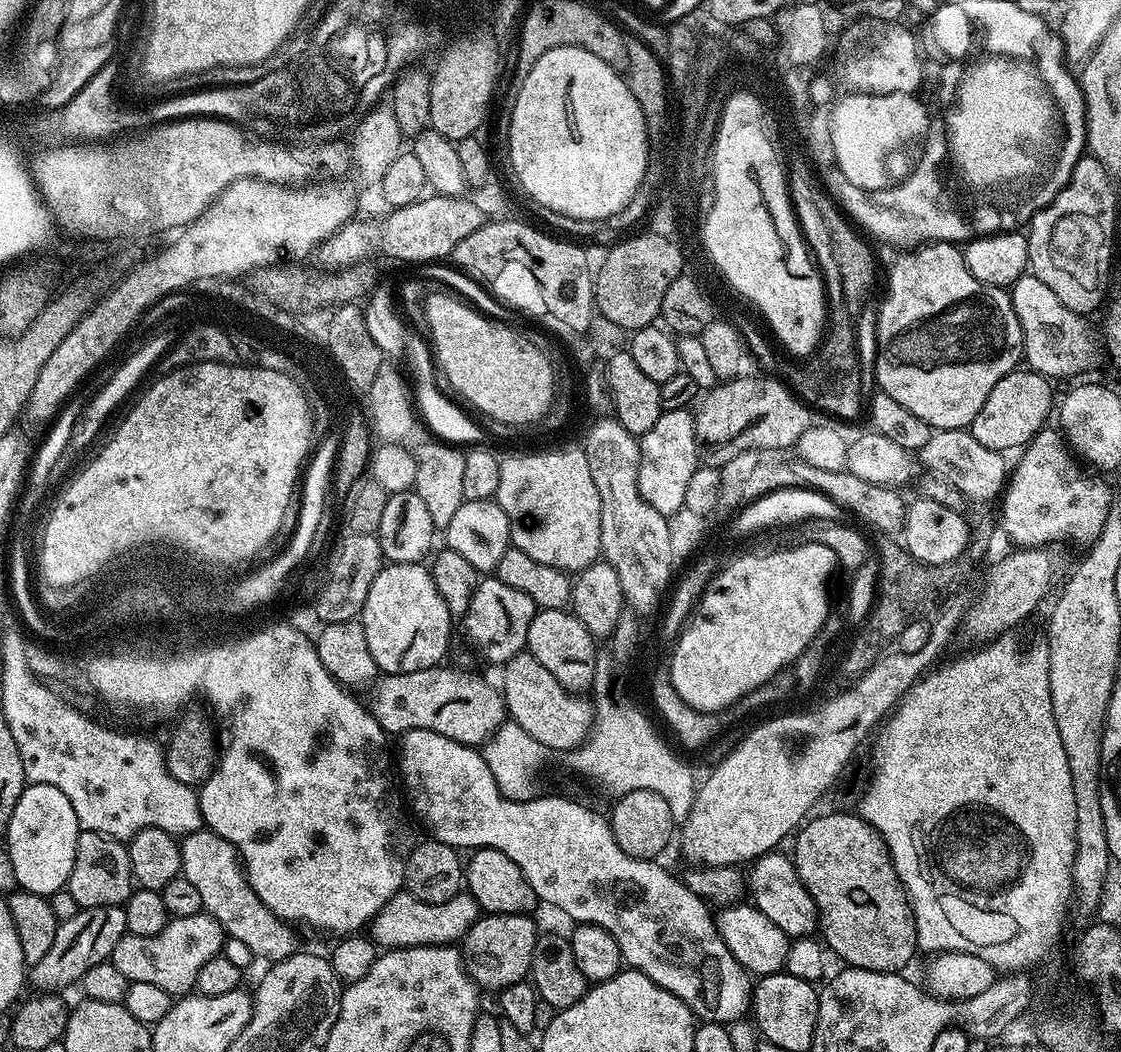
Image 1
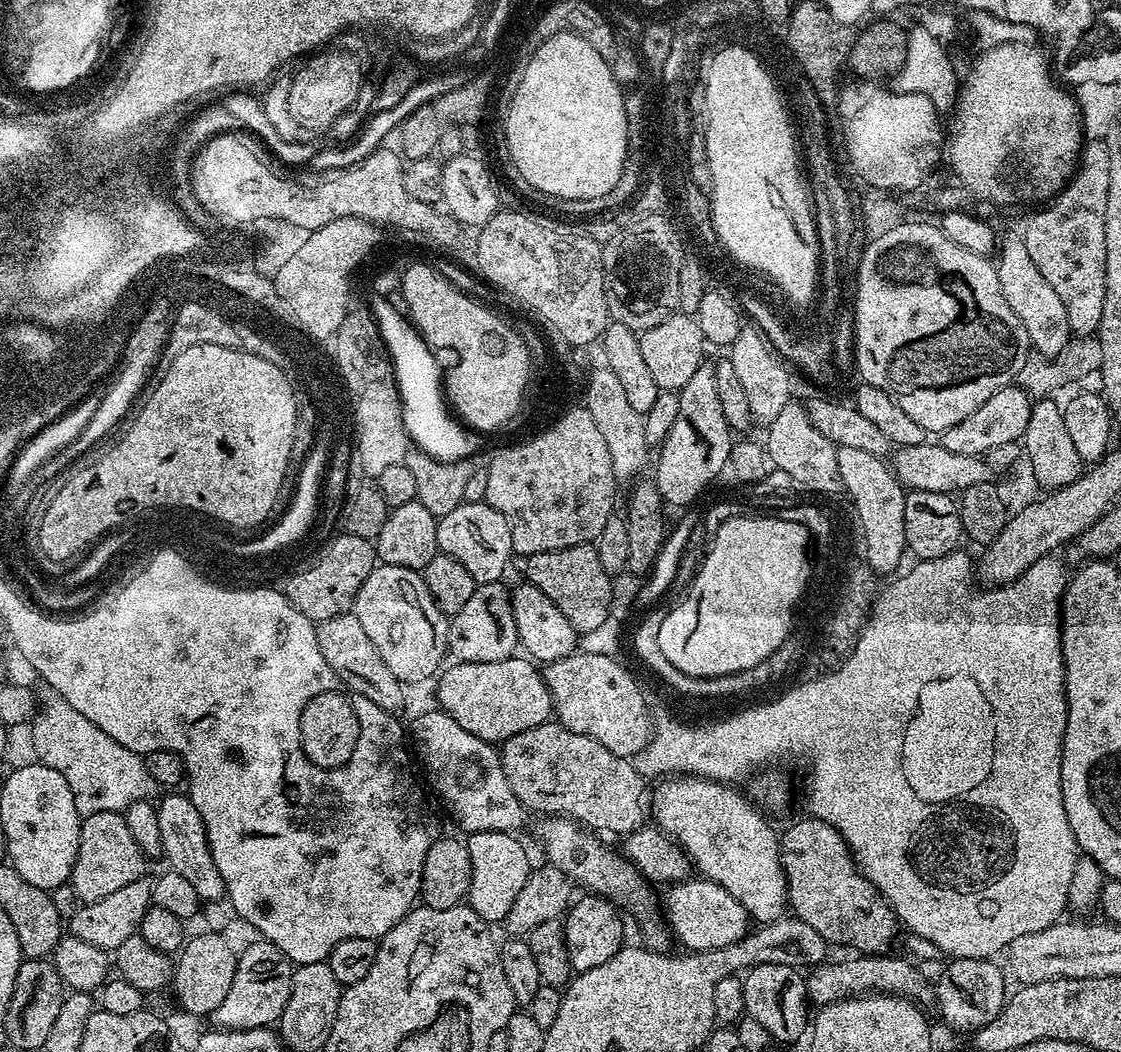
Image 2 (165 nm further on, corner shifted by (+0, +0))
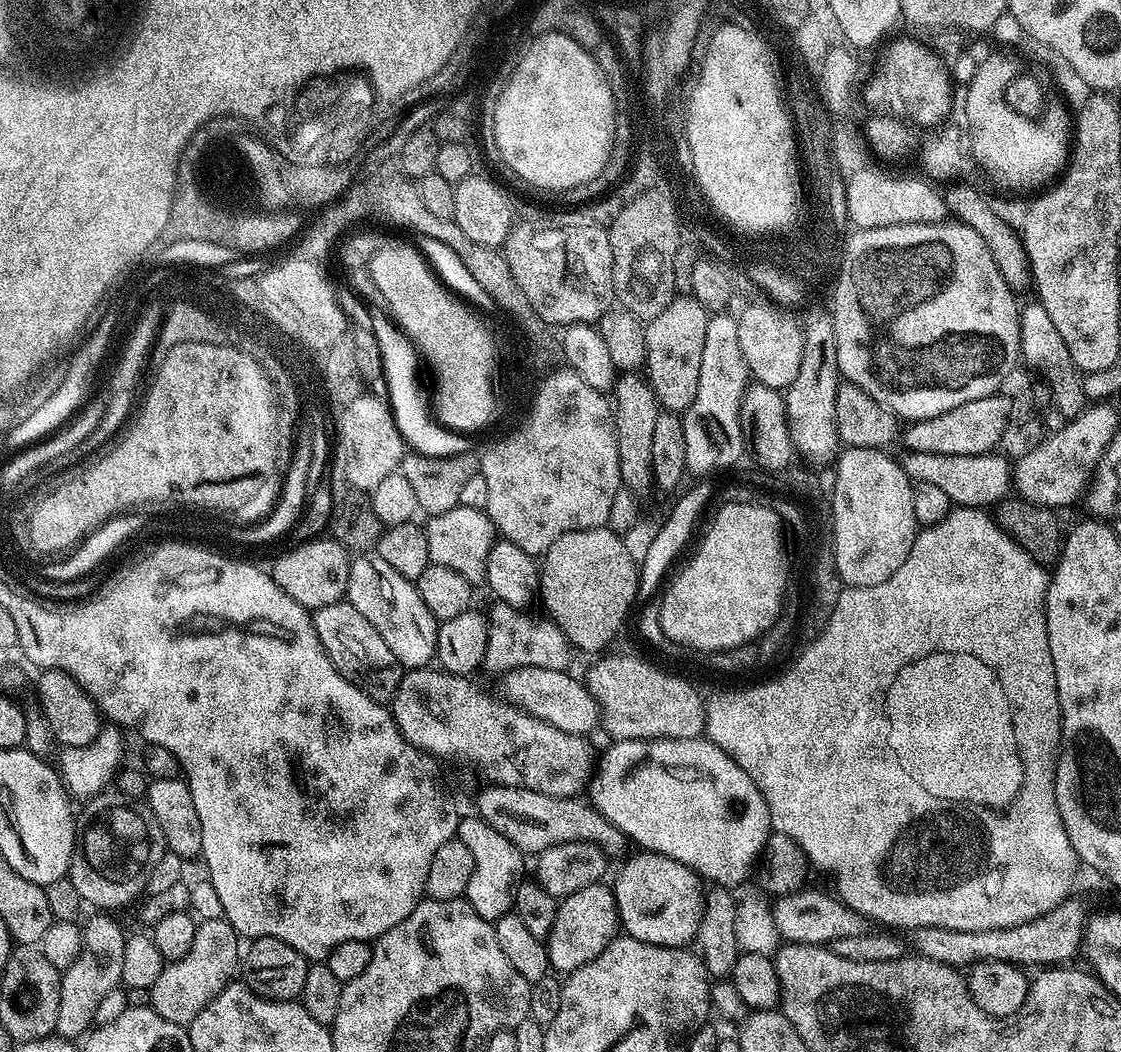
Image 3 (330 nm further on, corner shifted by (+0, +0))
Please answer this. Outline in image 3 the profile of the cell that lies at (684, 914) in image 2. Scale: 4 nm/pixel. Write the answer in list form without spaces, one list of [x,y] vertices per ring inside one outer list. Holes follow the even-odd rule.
[[[643,850],[637,853],[623,861],[624,869],[617,874],[614,883],[616,909],[623,931],[636,940],[667,948],[691,945],[704,917],[706,892],[700,889],[701,877],[674,858]]]

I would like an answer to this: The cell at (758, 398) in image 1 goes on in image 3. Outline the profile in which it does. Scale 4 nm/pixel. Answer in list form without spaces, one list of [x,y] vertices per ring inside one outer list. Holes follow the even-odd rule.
[[[908,452],[903,457],[904,472],[909,480],[916,484],[938,486],[938,490],[946,493],[953,505],[962,508],[991,509],[999,505],[1009,495],[1013,487],[1013,465],[1003,454],[918,454]]]

